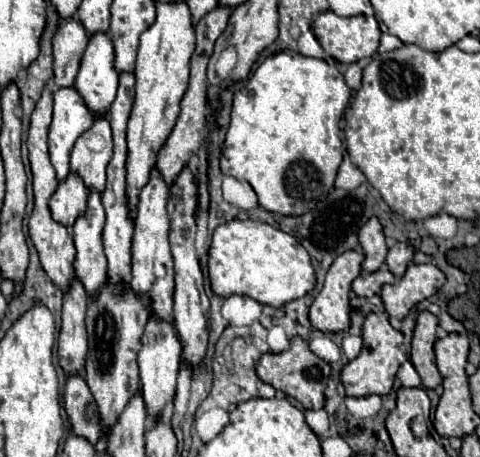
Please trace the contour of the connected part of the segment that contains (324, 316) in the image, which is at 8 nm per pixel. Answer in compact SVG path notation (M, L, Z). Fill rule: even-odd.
M348 250L340 254L328 274L322 292L314 298L309 320L320 332L344 332L350 328L350 284L362 270L364 254Z

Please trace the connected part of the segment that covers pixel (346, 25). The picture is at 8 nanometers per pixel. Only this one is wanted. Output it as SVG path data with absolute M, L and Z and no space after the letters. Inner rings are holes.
M326 10L322 14L316 16L314 24L314 36L318 38L320 46L324 48L324 52L328 56L332 56L338 62L344 64L352 64L352 62L360 62L364 58L370 58L376 54L378 50L378 42L380 42L380 26L378 20L374 16L352 16L352 18L342 18L338 14L334 14L332 10Z

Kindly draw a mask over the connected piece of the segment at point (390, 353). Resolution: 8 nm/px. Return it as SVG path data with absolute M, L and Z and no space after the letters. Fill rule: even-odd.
M368 314L362 328L362 338L364 338L362 352L354 360L350 360L340 372L342 384L346 388L346 396L354 396L354 398L370 396L370 394L386 396L392 390L396 370L408 360L408 353L404 351L404 336L402 332L390 326L386 314Z

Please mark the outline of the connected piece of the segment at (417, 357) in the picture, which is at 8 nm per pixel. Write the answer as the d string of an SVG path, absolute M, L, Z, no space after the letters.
M420 312L416 320L416 330L410 348L410 362L422 378L424 388L436 388L442 382L442 376L436 368L434 342L436 342L438 318L430 312Z

